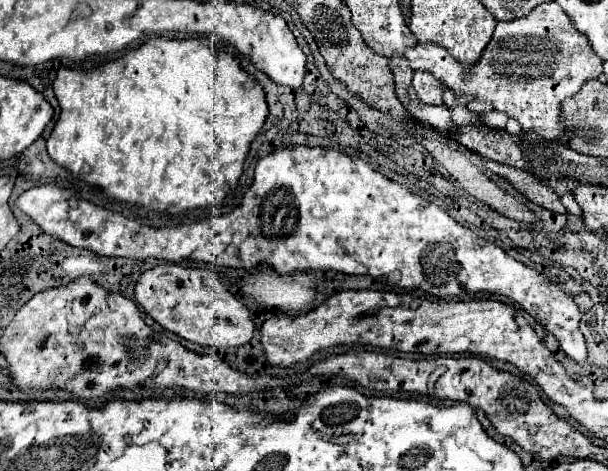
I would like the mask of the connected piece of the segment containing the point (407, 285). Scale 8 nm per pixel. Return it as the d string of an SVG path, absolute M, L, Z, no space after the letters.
M294 145L294 147L284 147L284 149L276 149L268 155L264 155L258 165L256 165L256 175L254 175L254 181L250 185L250 189L246 191L242 203L234 209L220 217L209 216L201 221L194 221L194 223L186 223L186 225L178 225L178 227L160 227L160 229L154 229L154 227L148 227L148 225L142 225L134 219L126 219L124 215L120 213L114 213L114 211L106 211L86 199L80 199L76 193L64 189L64 187L58 187L58 185L40 185L40 187L34 187L34 189L28 189L24 191L18 199L16 199L16 207L22 209L26 215L30 215L46 235L52 235L56 239L62 239L66 241L68 245L74 245L74 247L80 247L80 249L90 249L98 255L104 255L104 257L128 257L128 259L148 259L148 257L156 257L156 259L166 259L166 261L172 261L172 263L180 263L180 261L197 261L209 263L214 266L224 266L231 268L242 268L242 269L252 269L260 263L266 263L270 267L274 267L280 275L286 275L286 273L294 273L294 271L306 271L306 269L334 269L334 271L342 271L342 273L348 273L348 275L372 275L372 277L386 277L386 275L392 275L392 273L398 273L398 277L394 279L394 285L402 287L402 289L422 289L422 291L428 291L430 295L438 297L438 299L444 299L444 297L456 297L460 295L462 291L466 291L468 295L476 295L478 291L482 293L488 293L488 295L504 295L508 297L510 301L514 301L520 309L524 309L526 313L530 313L538 323L544 325L546 331L554 333L560 341L560 347L562 351L574 359L576 363L584 363L586 361L586 345L584 345L584 335L580 333L578 329L578 323L580 323L580 309L578 305L574 303L574 299L570 295L566 295L564 291L560 291L552 281L546 279L546 275L534 271L532 267L516 261L514 257L506 255L506 251L486 239L480 239L476 233L472 233L468 227L460 225L454 217L450 217L444 209L440 209L438 205L434 205L432 201L408 191L408 187L396 183L396 181L390 181L388 177L384 177L382 173L378 173L376 169L372 169L364 159L360 157L354 157L354 155L348 155L348 153L342 153L338 149L322 149L322 147L306 147L306 145Z

